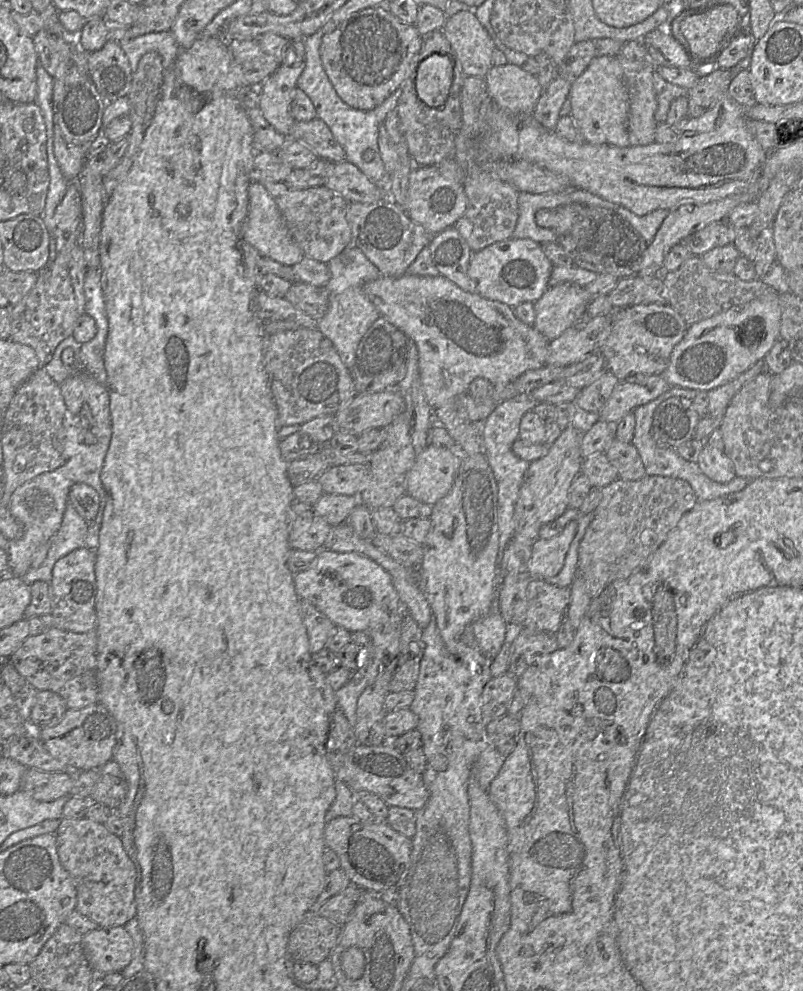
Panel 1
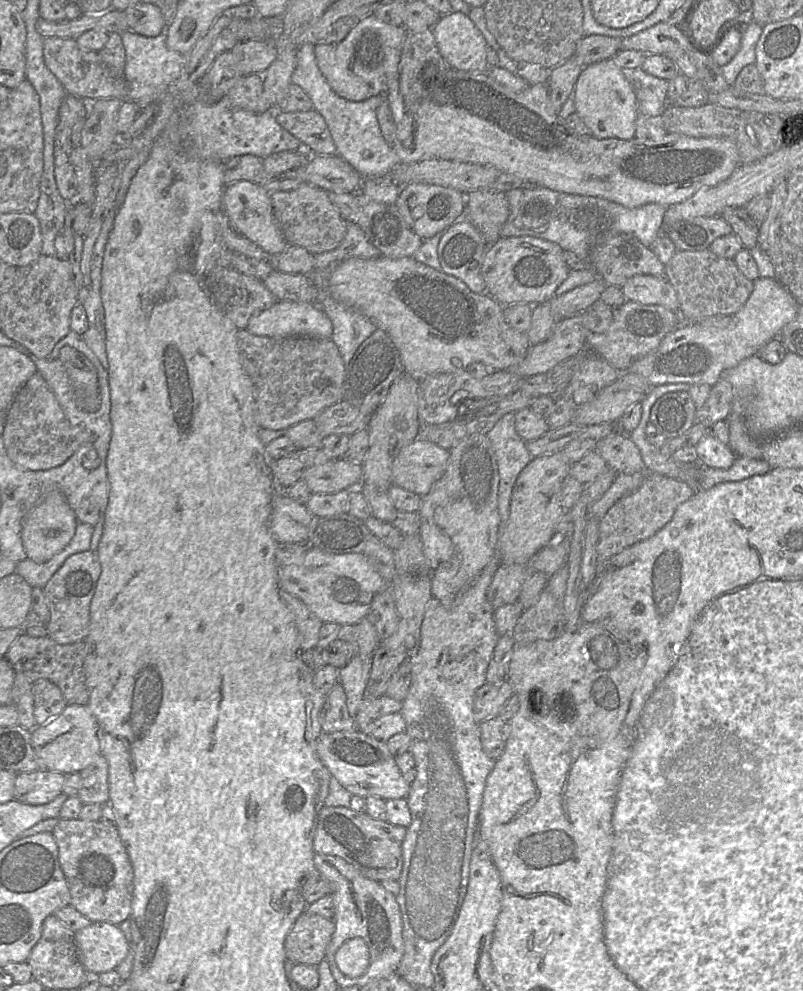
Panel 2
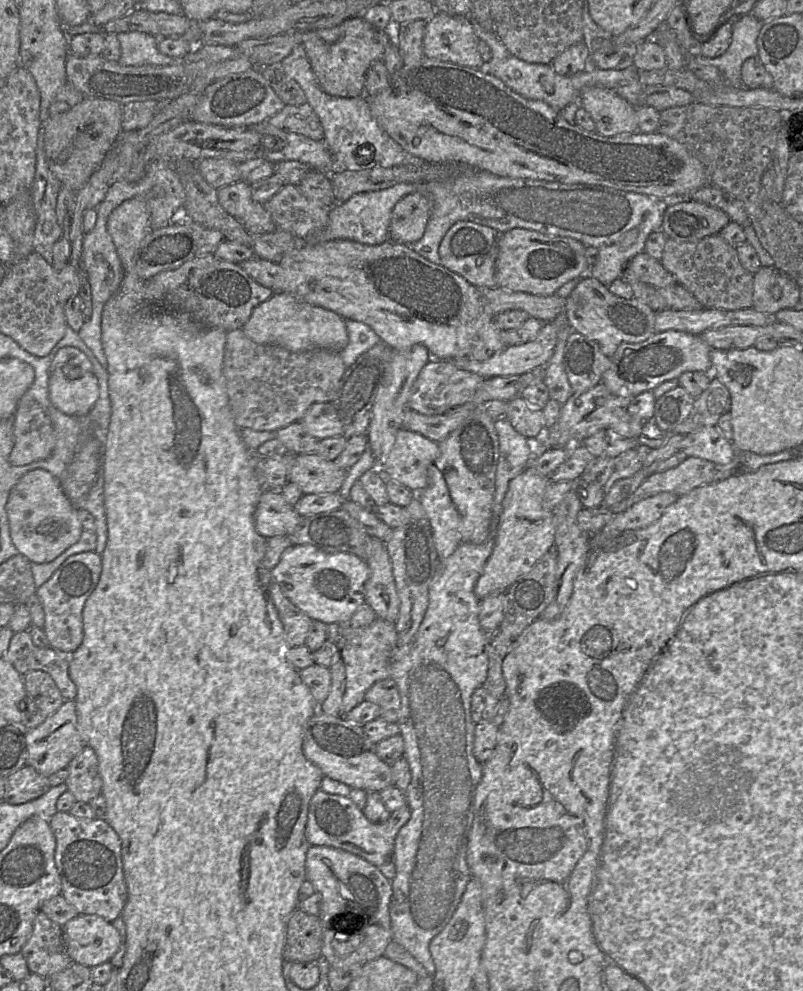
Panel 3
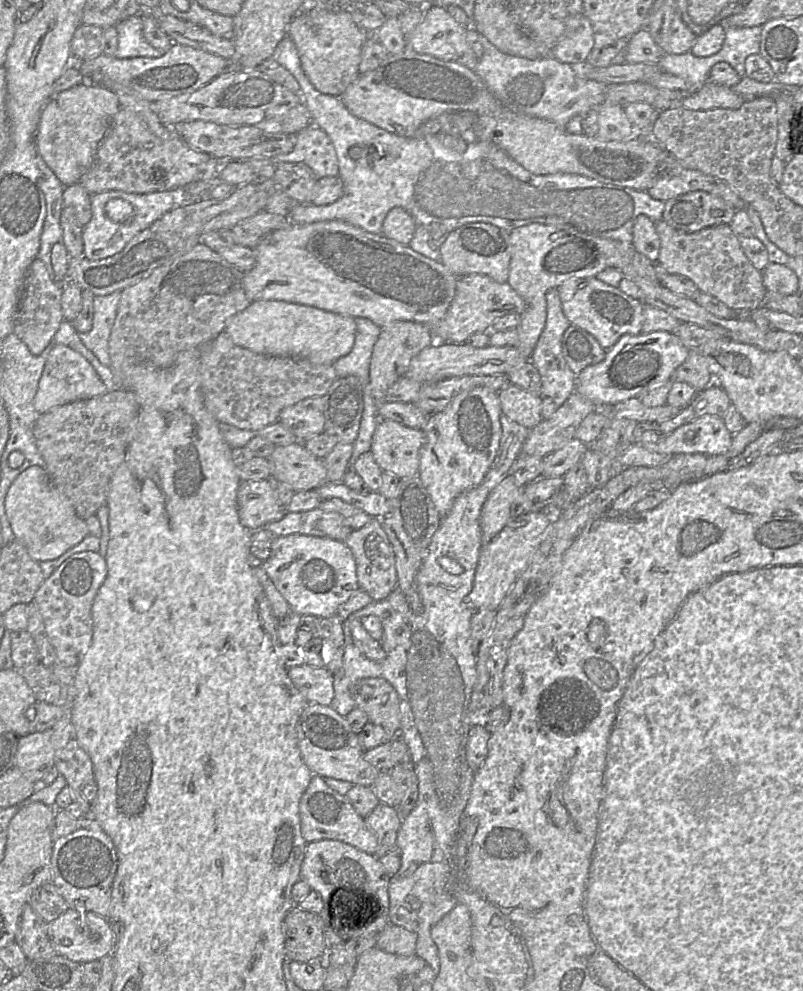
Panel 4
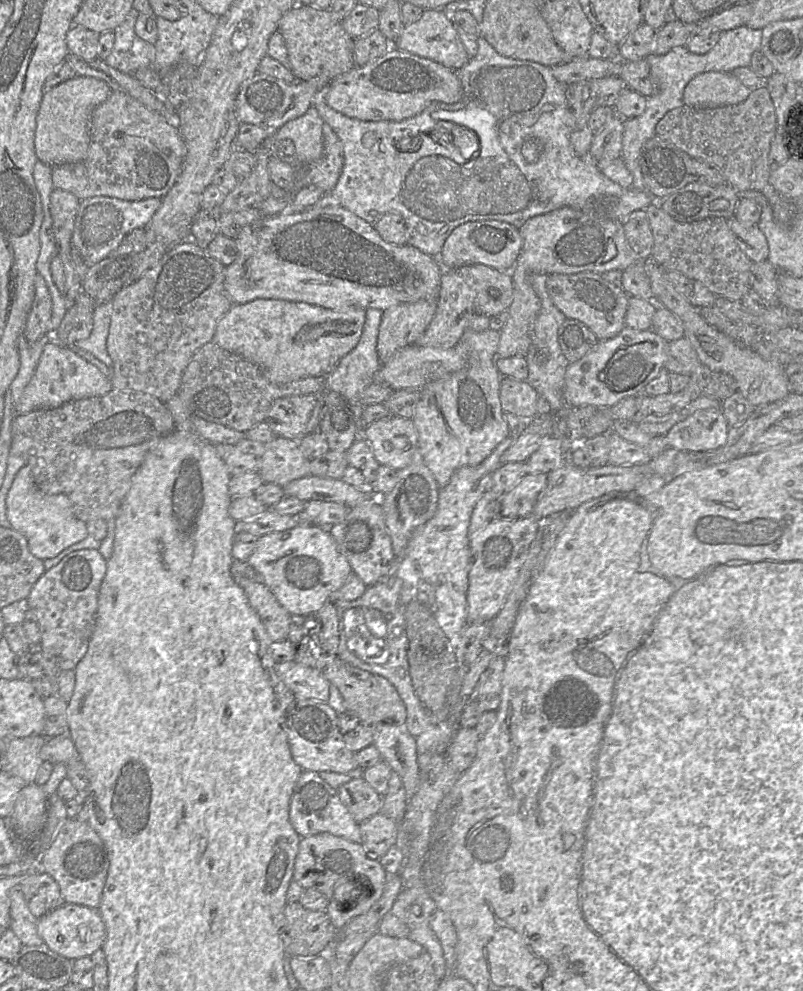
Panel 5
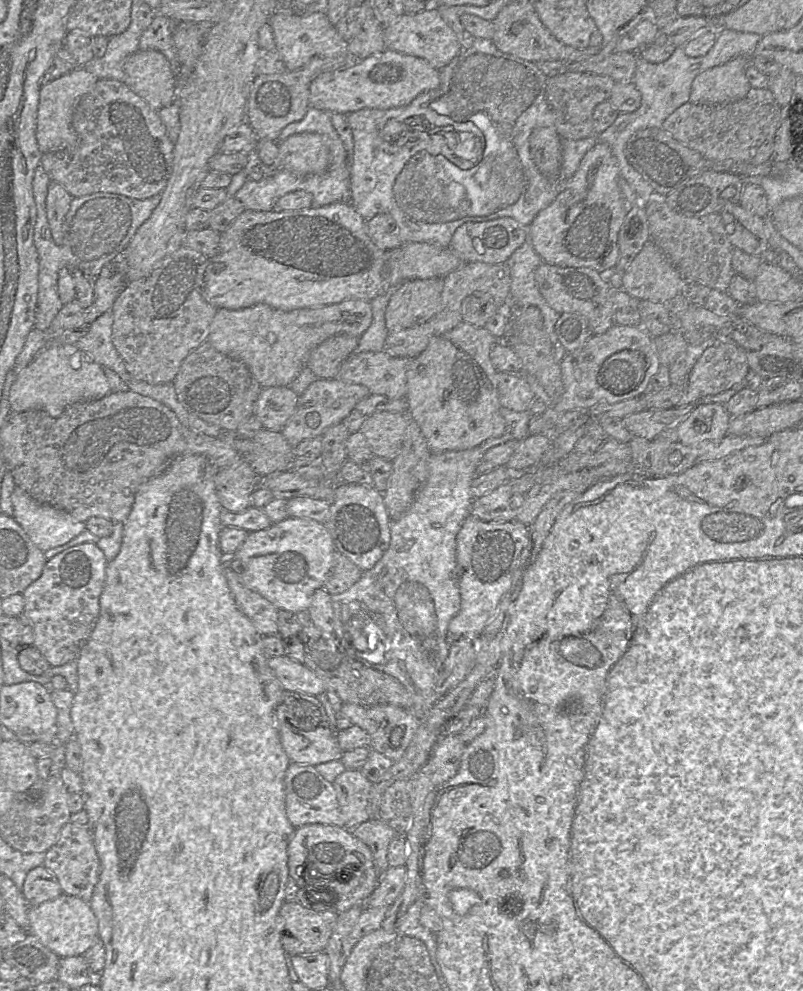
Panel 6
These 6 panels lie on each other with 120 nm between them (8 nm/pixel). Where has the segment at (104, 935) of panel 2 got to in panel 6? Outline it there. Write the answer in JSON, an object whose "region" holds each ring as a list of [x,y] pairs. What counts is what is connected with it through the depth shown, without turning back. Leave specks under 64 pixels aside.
{"region":[[[64,893],[54,900],[29,907],[28,932],[59,958],[82,956],[100,939],[98,921],[89,903]]]}

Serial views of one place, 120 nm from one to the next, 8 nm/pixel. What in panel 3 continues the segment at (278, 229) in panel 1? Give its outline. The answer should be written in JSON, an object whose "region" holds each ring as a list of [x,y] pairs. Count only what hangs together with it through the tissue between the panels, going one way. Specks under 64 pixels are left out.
{"region":[[[241,180],[217,192],[218,201],[224,210],[237,219],[250,235],[256,236],[277,229],[264,205],[252,199],[249,183]]]}

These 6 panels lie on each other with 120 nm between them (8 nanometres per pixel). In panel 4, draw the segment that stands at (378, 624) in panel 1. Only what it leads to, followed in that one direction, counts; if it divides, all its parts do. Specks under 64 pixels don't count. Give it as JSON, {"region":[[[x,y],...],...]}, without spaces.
{"region":[[[303,534],[276,536],[271,543],[270,556],[261,567],[300,616],[330,618],[359,589],[353,553],[339,540]]]}

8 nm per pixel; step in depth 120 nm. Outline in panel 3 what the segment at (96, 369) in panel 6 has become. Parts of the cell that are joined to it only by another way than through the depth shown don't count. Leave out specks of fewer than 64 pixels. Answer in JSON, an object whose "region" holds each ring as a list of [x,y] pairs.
{"region":[[[74,347],[61,348],[49,367],[48,391],[51,404],[59,411],[73,417],[87,415],[99,396],[99,385],[86,355]]]}

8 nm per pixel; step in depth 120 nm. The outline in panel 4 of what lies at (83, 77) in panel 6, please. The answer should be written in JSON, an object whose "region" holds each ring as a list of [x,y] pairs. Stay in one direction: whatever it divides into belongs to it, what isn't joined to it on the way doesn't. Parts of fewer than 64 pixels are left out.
{"region":[[[85,79],[84,83],[62,91],[46,102],[35,134],[36,149],[64,187],[79,183],[91,168],[111,119],[120,108],[115,93]]]}

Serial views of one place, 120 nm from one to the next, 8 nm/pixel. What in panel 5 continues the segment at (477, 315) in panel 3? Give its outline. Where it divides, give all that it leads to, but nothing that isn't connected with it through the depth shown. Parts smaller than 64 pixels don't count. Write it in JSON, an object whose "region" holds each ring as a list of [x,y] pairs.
{"region":[[[330,205],[322,209],[304,209],[303,211],[285,212],[275,216],[264,216],[246,226],[235,239],[238,256],[225,268],[224,287],[233,304],[244,304],[258,298],[280,299],[292,302],[305,302],[331,310],[358,307],[364,310],[376,308],[384,311],[394,305],[414,302],[422,299],[437,299],[444,268],[438,258],[434,258],[411,245],[395,245],[383,240],[375,226],[361,219],[351,211],[339,205]]]}

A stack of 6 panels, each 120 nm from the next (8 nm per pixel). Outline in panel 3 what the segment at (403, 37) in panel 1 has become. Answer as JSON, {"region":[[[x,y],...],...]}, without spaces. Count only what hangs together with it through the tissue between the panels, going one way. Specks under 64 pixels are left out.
{"region":[[[361,15],[346,19],[340,24],[342,37],[335,43],[327,43],[319,37],[312,37],[302,45],[306,51],[319,86],[334,97],[355,98],[365,94],[366,72],[377,60],[383,60],[387,46],[394,41],[393,29],[382,30]]]}

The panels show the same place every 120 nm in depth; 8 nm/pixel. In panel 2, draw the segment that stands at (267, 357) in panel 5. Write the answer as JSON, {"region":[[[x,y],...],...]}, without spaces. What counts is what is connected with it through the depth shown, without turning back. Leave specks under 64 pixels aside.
{"region":[[[277,300],[272,306],[253,315],[245,328],[257,336],[287,337],[310,336],[330,339],[333,332],[331,320],[317,304]]]}

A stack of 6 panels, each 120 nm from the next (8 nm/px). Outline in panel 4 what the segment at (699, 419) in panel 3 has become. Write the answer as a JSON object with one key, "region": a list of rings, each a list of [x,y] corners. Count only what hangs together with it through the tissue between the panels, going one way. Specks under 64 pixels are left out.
{"region":[[[715,383],[715,384],[710,385],[709,387],[706,387],[700,391],[697,391],[694,398],[690,402],[690,404],[686,408],[682,409],[682,411],[678,415],[676,415],[672,418],[660,421],[660,422],[649,422],[649,423],[657,423],[660,430],[663,432],[663,434],[668,435],[668,434],[672,433],[678,427],[688,424],[688,423],[692,422],[693,420],[699,418],[700,416],[703,416],[706,414],[723,417],[724,414],[726,413],[730,403],[731,403],[730,399],[729,399],[727,393],[725,392],[725,390],[719,384]]]}

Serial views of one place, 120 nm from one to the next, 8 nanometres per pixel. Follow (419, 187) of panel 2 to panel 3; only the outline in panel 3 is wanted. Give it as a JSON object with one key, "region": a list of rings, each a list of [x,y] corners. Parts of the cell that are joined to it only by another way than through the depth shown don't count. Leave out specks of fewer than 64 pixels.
{"region":[[[426,194],[405,196],[393,208],[389,239],[411,246],[423,237],[430,214],[431,200]]]}

